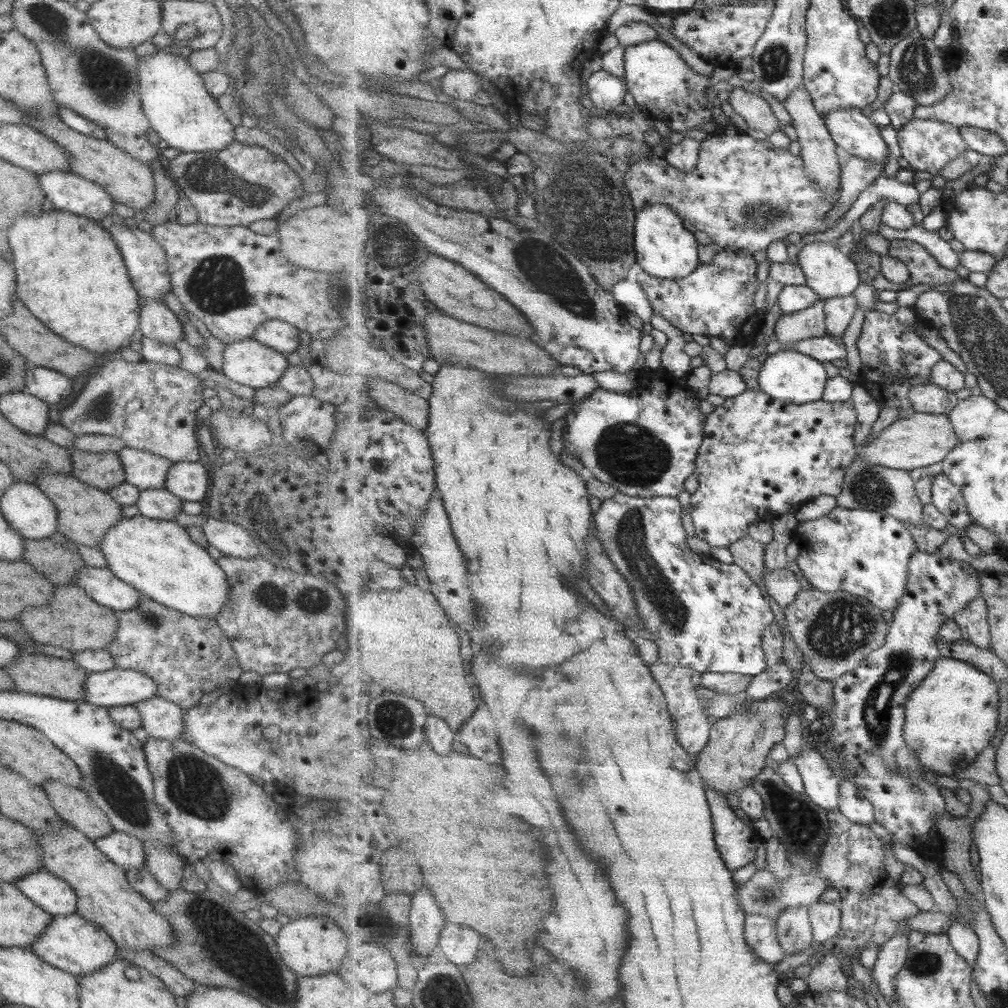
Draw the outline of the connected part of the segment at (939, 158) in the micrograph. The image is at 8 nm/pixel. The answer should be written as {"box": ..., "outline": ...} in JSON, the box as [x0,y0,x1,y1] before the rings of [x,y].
{"box":[897,120,968,175],"outline":[[[911,120],[909,124],[897,131],[901,156],[912,166],[914,171],[922,171],[938,175],[948,164],[968,150],[959,127],[939,120]]]}

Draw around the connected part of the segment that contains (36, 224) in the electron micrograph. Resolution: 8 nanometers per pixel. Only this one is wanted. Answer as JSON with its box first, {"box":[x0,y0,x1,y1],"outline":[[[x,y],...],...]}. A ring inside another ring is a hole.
{"box":[9,209,140,352],"outline":[[[57,209],[26,212],[9,226],[9,246],[17,284],[15,296],[53,334],[89,352],[115,352],[140,340],[140,307],[137,304],[140,295],[129,278],[122,254],[119,254],[109,233],[97,221]]]}

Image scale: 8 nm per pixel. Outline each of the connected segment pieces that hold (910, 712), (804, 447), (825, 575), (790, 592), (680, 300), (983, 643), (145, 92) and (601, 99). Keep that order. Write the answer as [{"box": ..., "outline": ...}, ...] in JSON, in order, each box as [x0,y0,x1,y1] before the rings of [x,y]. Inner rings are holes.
[{"box":[904,657,1000,776],"outline":[[[941,657],[906,704],[904,737],[929,775],[953,776],[969,768],[993,740],[1000,724],[1000,685],[975,665]]]},{"box":[690,386,858,548],"outline":[[[761,386],[748,389],[735,398],[726,399],[722,405],[716,407],[708,414],[706,420],[706,431],[703,444],[696,460],[696,471],[694,475],[699,479],[700,485],[697,492],[692,495],[690,516],[695,527],[695,536],[701,541],[706,540],[711,547],[730,548],[738,540],[749,536],[749,530],[757,520],[775,521],[781,519],[786,512],[795,510],[795,506],[802,506],[819,498],[820,496],[833,496],[837,498],[842,493],[845,477],[851,463],[858,456],[854,436],[858,421],[856,404],[851,401],[832,403],[823,399],[807,404],[787,404],[786,402],[774,399],[766,393]]]},{"box":[795,506,918,610],"outline":[[[837,506],[829,515],[818,520],[801,521],[797,528],[795,543],[801,546],[802,557],[809,558],[811,564],[799,564],[803,574],[811,580],[811,584],[823,593],[844,591],[853,596],[869,600],[881,610],[896,610],[905,596],[907,580],[909,580],[909,564],[911,556],[918,551],[913,533],[907,524],[882,513],[874,513],[865,509],[848,509]]]},{"box":[763,568,802,608],"outline":[[[788,568],[765,573],[763,582],[765,582],[767,594],[783,608],[793,604],[802,592],[799,578]]]},{"box":[640,247,765,347],"outline":[[[721,247],[712,264],[701,264],[685,278],[667,280],[647,273],[640,277],[640,283],[654,314],[664,316],[673,326],[690,335],[720,338],[731,347],[753,346],[758,328],[764,322],[765,314],[755,308],[755,292],[759,286],[757,262],[745,249],[733,252]]]},{"box":[955,596,992,651],"outline":[[[980,596],[955,615],[955,622],[963,631],[963,640],[975,646],[992,651],[992,628],[990,627],[988,604]]]},{"box":[137,48,234,153],"outline":[[[167,48],[157,49],[154,54],[139,59],[137,77],[141,111],[156,135],[169,148],[181,153],[216,151],[234,141],[234,126],[218,108],[216,98],[203,86],[200,74],[187,64],[187,58],[173,55]]]},{"box":[584,68,628,111],"outline":[[[601,68],[590,73],[584,91],[589,105],[608,111],[615,110],[617,106],[623,104],[628,86],[624,80]]]}]

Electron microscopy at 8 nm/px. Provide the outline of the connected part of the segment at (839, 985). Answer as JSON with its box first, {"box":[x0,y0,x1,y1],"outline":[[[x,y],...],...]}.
{"box":[805,948,849,992],"outline":[[[830,948],[826,951],[826,957],[805,979],[807,988],[811,991],[827,992],[841,991],[845,992],[849,986],[849,980],[844,974],[844,967],[841,958]]]}

